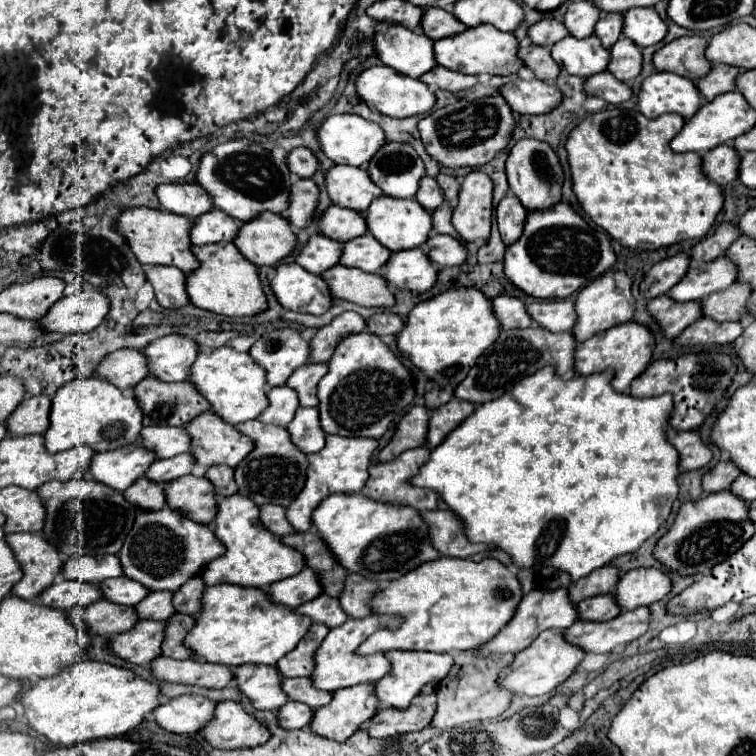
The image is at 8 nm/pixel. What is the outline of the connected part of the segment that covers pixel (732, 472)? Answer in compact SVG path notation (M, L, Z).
M720 460L710 472L702 476L702 490L704 492L726 490L738 476L740 476L740 470L732 466L730 460Z

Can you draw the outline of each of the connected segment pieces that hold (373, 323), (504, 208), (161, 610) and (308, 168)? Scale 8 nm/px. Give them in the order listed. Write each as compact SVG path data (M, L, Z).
M378 312L366 320L366 330L374 336L394 336L404 328L404 320L392 312Z
M514 194L502 198L502 202L496 208L496 222L500 228L502 242L506 246L514 244L522 236L524 220L526 220L526 208L518 202L518 198Z
M150 592L136 608L138 618L152 618L152 620L168 620L176 610L172 606L170 592Z
M294 148L288 156L288 168L298 178L312 178L320 170L320 160L308 148Z

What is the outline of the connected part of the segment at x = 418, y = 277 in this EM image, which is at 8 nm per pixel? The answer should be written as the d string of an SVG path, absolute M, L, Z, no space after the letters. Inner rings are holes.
M422 248L402 250L392 256L394 258L390 258L384 270L388 284L396 286L398 290L412 290L416 294L428 292L436 284L438 268L430 262Z

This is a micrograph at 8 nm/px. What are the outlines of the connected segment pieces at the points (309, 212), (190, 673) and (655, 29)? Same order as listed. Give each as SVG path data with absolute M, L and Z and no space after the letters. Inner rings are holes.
M298 180L290 190L290 206L286 218L296 230L304 230L312 220L320 200L320 190L314 180Z
M158 656L150 664L150 672L160 682L178 682L202 688L224 688L232 680L230 668L222 664L208 664L200 660L172 660Z
M630 8L624 14L624 36L640 48L658 44L668 34L668 26L654 8Z

